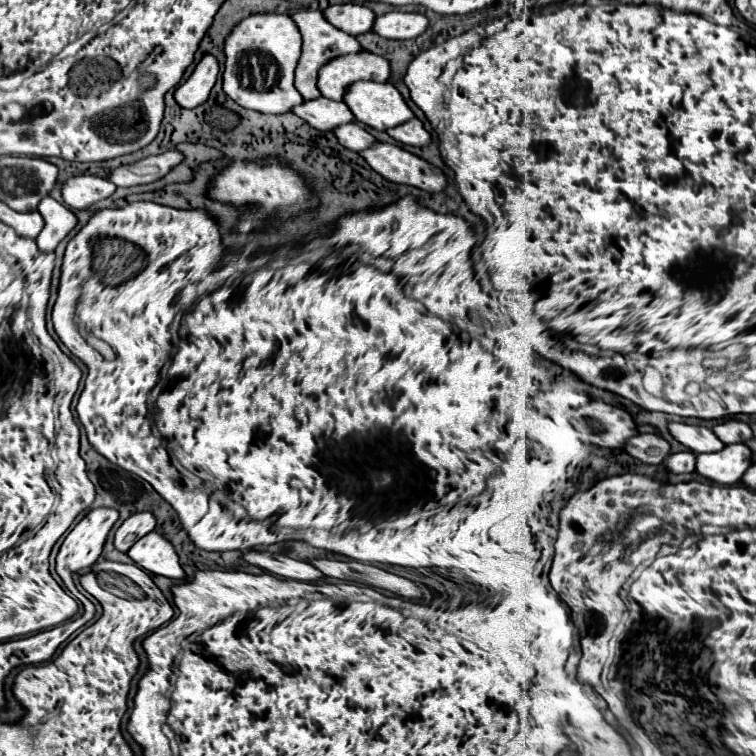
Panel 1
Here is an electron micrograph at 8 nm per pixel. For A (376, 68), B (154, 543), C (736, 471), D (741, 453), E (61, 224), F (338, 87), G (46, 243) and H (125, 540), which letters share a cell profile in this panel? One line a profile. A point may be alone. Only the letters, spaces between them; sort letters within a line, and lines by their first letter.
A F
B
C D
E G
H

